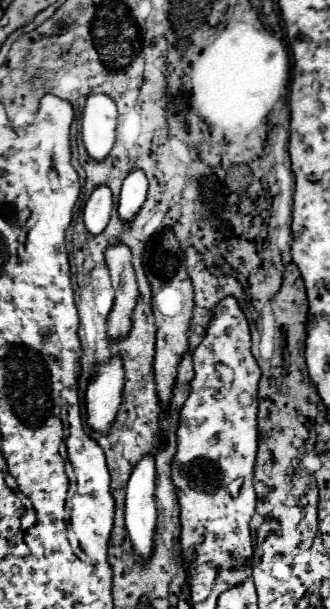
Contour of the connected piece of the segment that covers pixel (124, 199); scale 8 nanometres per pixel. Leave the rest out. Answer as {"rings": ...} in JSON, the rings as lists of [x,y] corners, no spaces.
{"rings":[[[133,170],[121,188],[121,198],[119,198],[119,208],[117,214],[123,222],[131,222],[133,216],[141,210],[143,202],[147,198],[147,178],[141,170]]]}

